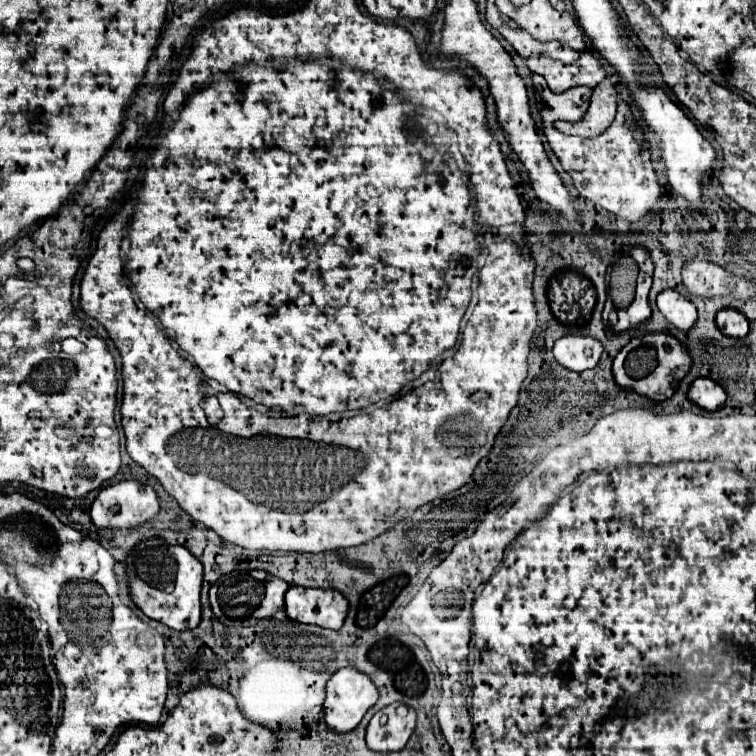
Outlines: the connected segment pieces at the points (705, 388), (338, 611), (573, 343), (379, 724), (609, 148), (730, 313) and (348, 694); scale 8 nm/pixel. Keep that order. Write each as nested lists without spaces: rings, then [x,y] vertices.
[[[708,377],[696,379],[696,381],[690,385],[686,397],[688,397],[692,403],[696,403],[698,407],[706,409],[706,411],[718,411],[718,409],[724,405],[724,401],[726,401],[724,389],[722,389],[720,385],[716,385],[714,381],[710,381]]]
[[[290,587],[286,593],[284,611],[298,623],[340,629],[348,611],[348,601],[342,593],[332,589]]]
[[[566,335],[554,343],[554,359],[570,371],[592,369],[602,355],[602,343],[592,337]]]
[[[392,703],[370,719],[366,731],[366,743],[378,753],[402,751],[414,731],[416,713],[404,703]]]
[[[620,101],[618,109],[618,121],[614,121],[600,137],[584,141],[580,137],[574,137],[574,143],[568,143],[568,135],[558,131],[555,127],[548,129],[548,143],[552,151],[558,155],[562,167],[566,171],[572,171],[574,187],[580,191],[580,195],[588,197],[602,209],[614,213],[620,219],[626,219],[630,223],[650,215],[654,211],[654,205],[660,201],[660,185],[654,173],[654,167],[650,163],[650,153],[644,145],[644,137],[640,129],[636,127],[630,107]]]
[[[722,309],[722,311],[718,311],[716,325],[718,325],[718,329],[726,337],[740,339],[740,337],[748,335],[748,319],[742,313],[734,311],[734,309]]]
[[[352,667],[338,669],[326,683],[324,719],[328,729],[338,735],[354,731],[376,701],[378,689],[364,673]]]

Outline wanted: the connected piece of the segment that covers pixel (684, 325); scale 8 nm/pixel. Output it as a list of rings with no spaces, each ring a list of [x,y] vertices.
[[[666,289],[658,295],[658,309],[666,317],[668,325],[678,331],[686,333],[696,323],[696,307],[672,289]]]

